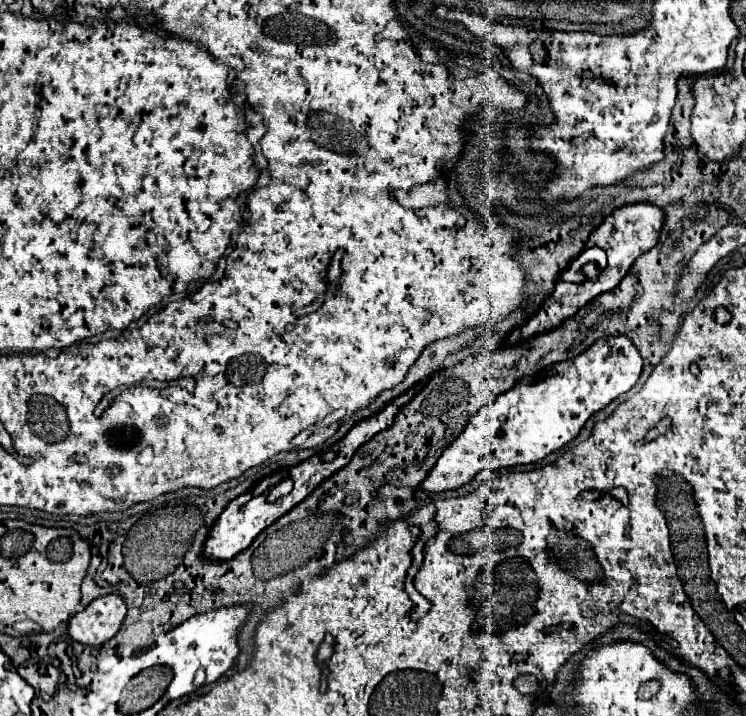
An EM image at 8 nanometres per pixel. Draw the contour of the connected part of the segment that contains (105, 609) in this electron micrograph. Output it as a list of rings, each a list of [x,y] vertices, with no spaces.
[[[105,595],[91,601],[83,611],[79,611],[69,621],[67,633],[73,641],[95,647],[115,637],[125,615],[125,601],[119,595]]]

